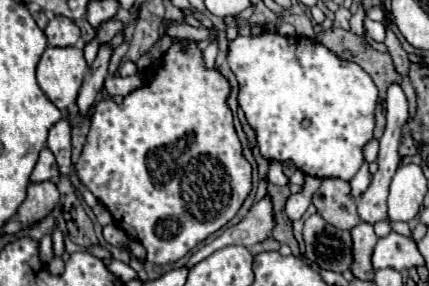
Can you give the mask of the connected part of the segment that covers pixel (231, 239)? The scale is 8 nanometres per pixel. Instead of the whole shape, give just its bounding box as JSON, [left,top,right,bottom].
[186,197,274,269]

